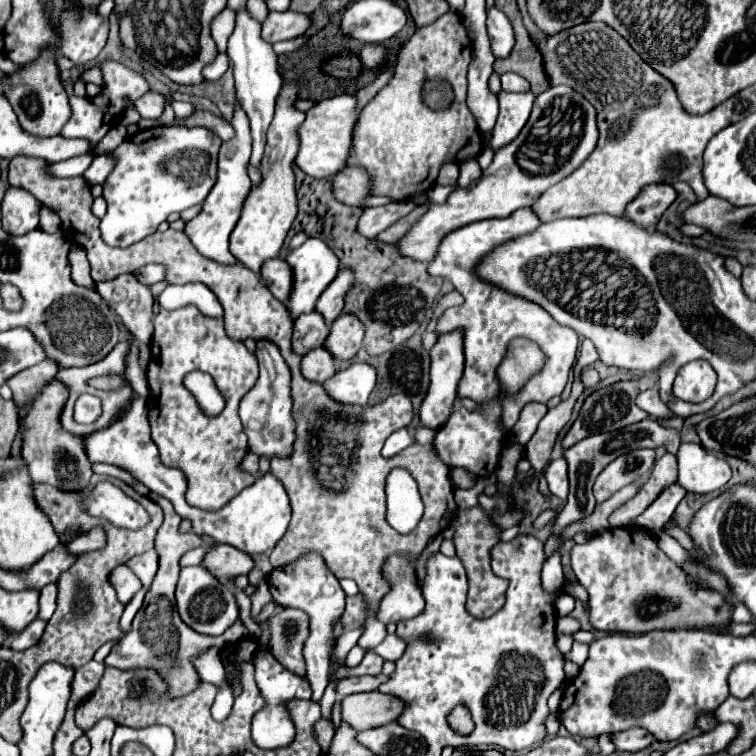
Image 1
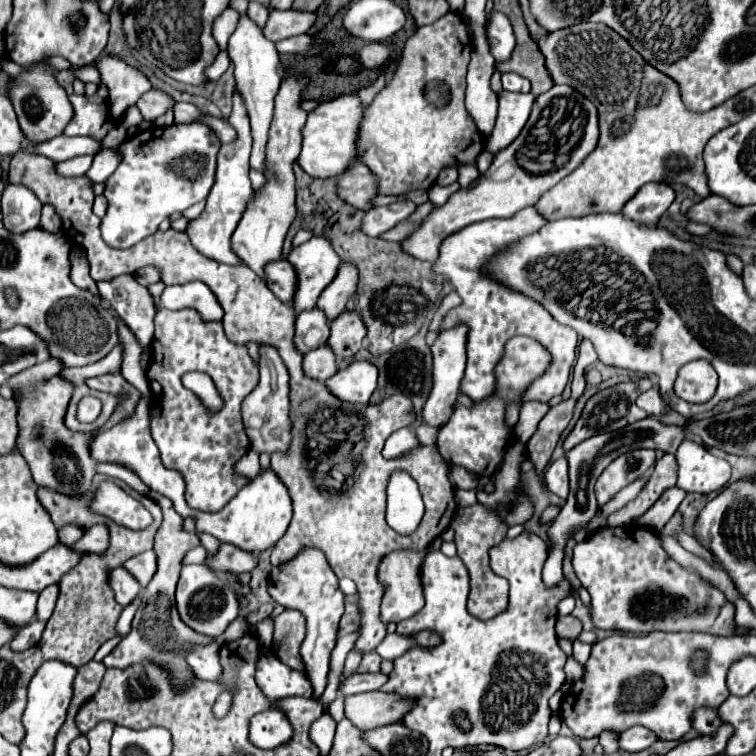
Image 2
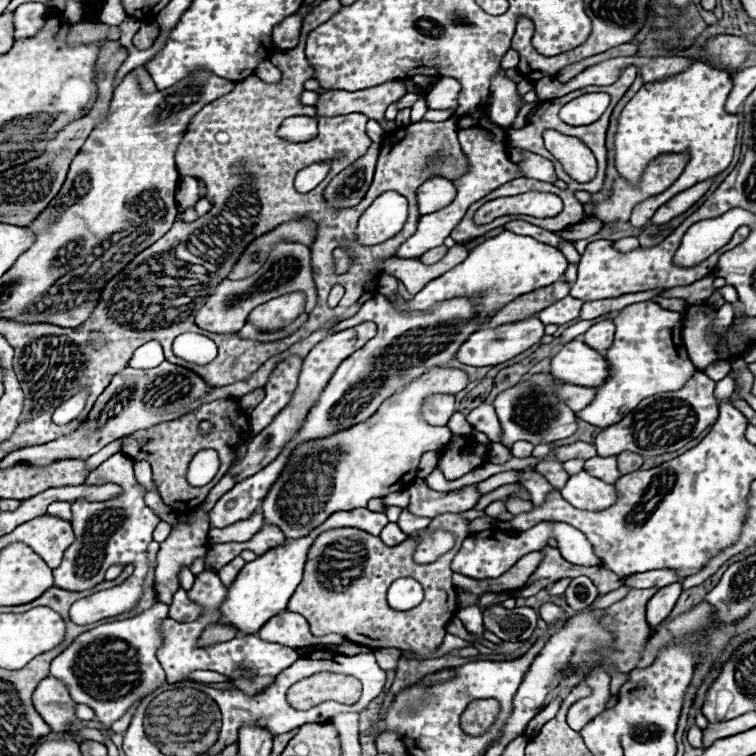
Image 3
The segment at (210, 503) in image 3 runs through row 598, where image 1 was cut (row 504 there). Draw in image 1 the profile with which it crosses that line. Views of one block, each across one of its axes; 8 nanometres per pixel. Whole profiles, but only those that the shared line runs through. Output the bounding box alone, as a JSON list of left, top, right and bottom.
[104,494,248,698]

